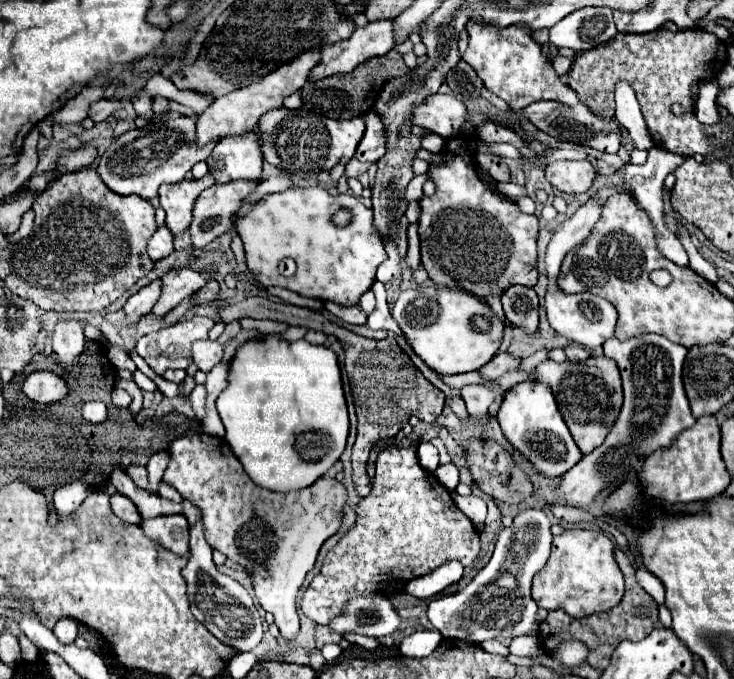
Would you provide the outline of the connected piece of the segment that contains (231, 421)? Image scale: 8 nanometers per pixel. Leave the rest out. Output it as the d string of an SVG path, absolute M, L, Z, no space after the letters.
M276 337L246 341L232 359L228 387L218 395L216 411L226 427L226 441L248 477L256 485L278 493L298 491L320 479L340 459L350 427L336 353L304 339L294 343Z

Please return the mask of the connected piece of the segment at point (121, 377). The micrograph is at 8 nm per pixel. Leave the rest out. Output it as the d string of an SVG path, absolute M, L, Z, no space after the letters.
M118 371L118 381L116 381L116 387L122 387L130 393L132 397L132 403L130 403L130 411L132 413L138 413L142 409L142 391L140 387L134 383L134 377L130 371Z

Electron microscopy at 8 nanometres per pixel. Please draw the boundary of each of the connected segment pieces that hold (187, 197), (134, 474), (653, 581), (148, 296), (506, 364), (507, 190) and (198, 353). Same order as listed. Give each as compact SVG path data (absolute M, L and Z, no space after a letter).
M206 175L200 181L180 181L176 185L162 185L158 191L158 199L162 209L166 211L166 227L172 229L172 235L178 239L188 227L192 219L192 207L200 191L214 185L214 177Z
M128 467L126 473L132 477L134 483L140 488L146 488L148 485L148 473L146 467Z
M638 567L636 579L638 579L638 583L654 597L656 603L660 603L660 605L664 603L664 593L666 593L666 589L664 589L662 581L660 581L656 575L652 575L646 567Z
M160 279L152 281L150 285L142 287L138 293L134 293L126 305L124 305L124 313L126 313L126 323L128 327L136 327L138 321L148 315L148 311L152 311L154 303L160 297Z
M504 351L504 353L494 355L484 367L480 367L480 373L482 373L486 379L498 379L500 375L516 369L518 363L520 363L520 359L516 359L516 357L512 357L510 353Z
M512 182L498 183L496 186L496 190L510 199L517 199L518 197L527 195L526 190L523 186L514 184Z
M196 341L192 345L192 357L194 357L194 363L198 365L200 371L208 373L216 363L222 361L222 345L218 341Z

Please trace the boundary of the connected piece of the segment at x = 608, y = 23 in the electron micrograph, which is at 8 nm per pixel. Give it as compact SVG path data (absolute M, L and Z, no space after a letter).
M584 7L554 27L550 27L548 43L560 47L568 47L572 51L586 51L610 41L616 35L616 25L612 21L612 9L608 7Z

